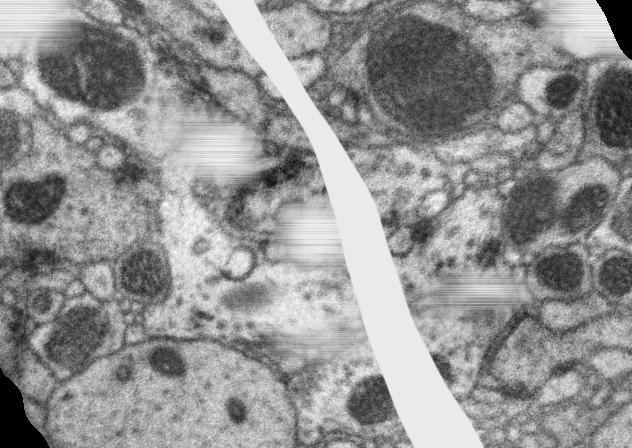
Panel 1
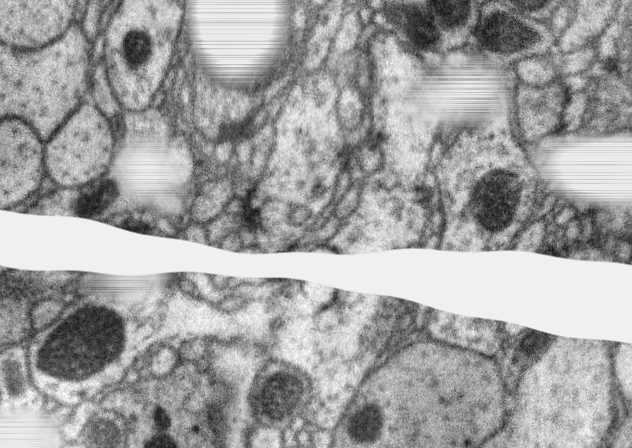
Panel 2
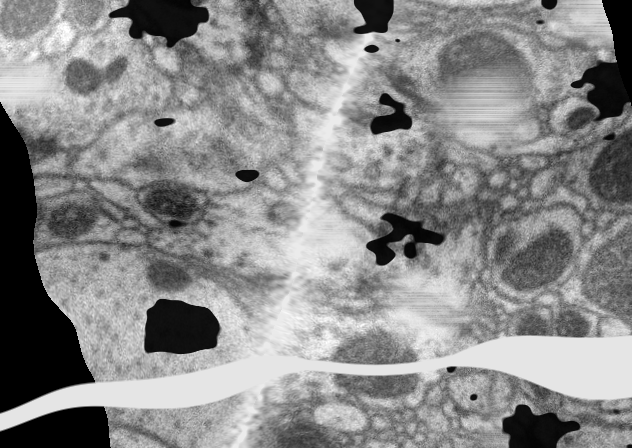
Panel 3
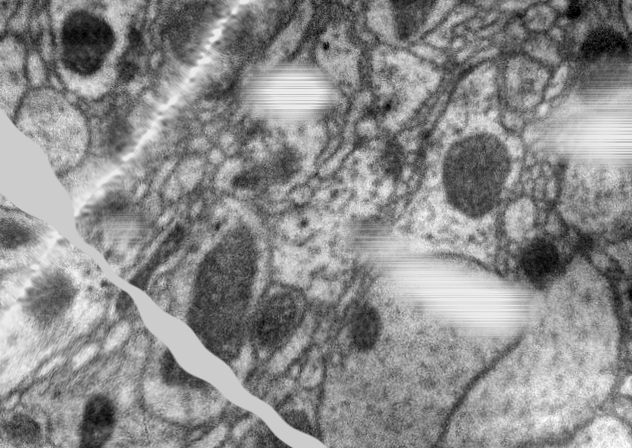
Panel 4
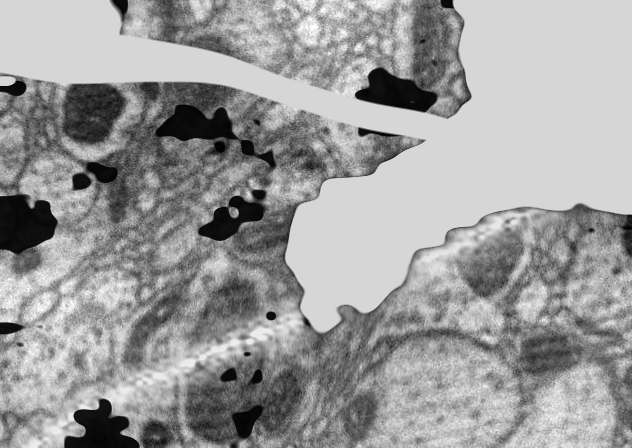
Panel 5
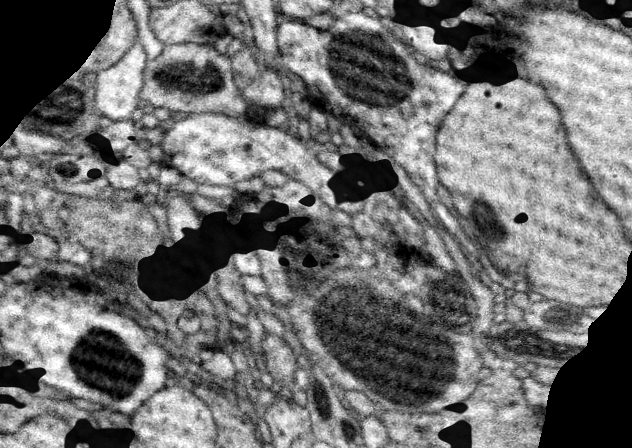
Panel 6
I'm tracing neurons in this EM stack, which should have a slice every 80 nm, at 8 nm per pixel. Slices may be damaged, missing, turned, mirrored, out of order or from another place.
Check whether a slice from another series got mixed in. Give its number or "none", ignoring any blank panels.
none

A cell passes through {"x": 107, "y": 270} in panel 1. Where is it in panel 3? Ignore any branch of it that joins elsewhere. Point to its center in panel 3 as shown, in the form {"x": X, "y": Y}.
{"x": 120, "y": 195}

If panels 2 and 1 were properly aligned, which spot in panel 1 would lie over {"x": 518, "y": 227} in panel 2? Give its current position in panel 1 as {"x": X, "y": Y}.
{"x": 358, "y": 435}

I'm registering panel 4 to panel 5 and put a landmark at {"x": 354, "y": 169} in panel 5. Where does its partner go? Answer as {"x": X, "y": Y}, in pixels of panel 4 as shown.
{"x": 351, "y": 100}

